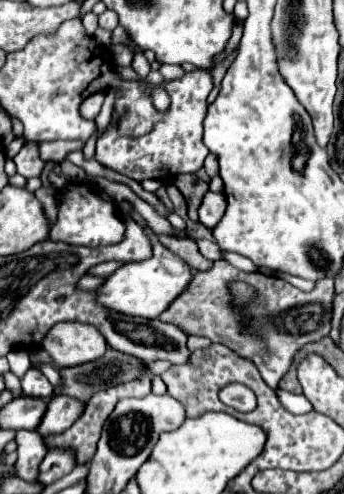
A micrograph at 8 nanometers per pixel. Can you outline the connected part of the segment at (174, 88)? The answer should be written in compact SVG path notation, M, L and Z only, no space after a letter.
M193 70L187 72L183 78L165 82L163 88L171 96L171 108L165 114L157 114L157 122L153 132L137 138L137 142L125 142L115 128L115 118L121 110L113 112L113 120L105 134L97 140L97 154L95 160L105 164L107 168L125 174L137 182L147 178L169 182L169 178L183 174L183 172L197 172L203 168L203 160L207 158L209 150L203 144L203 118L207 114L207 96L213 88L211 70Z

